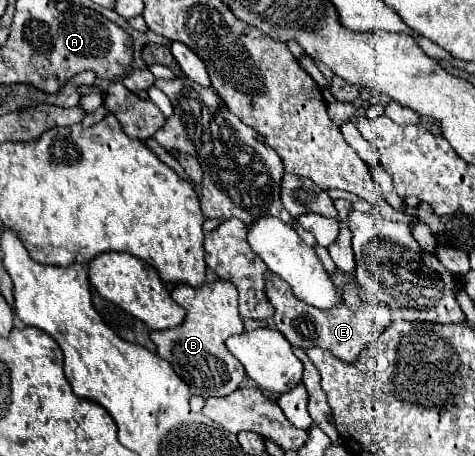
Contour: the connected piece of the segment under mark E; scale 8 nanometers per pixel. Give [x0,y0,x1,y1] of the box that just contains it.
[264,271,392,363]

